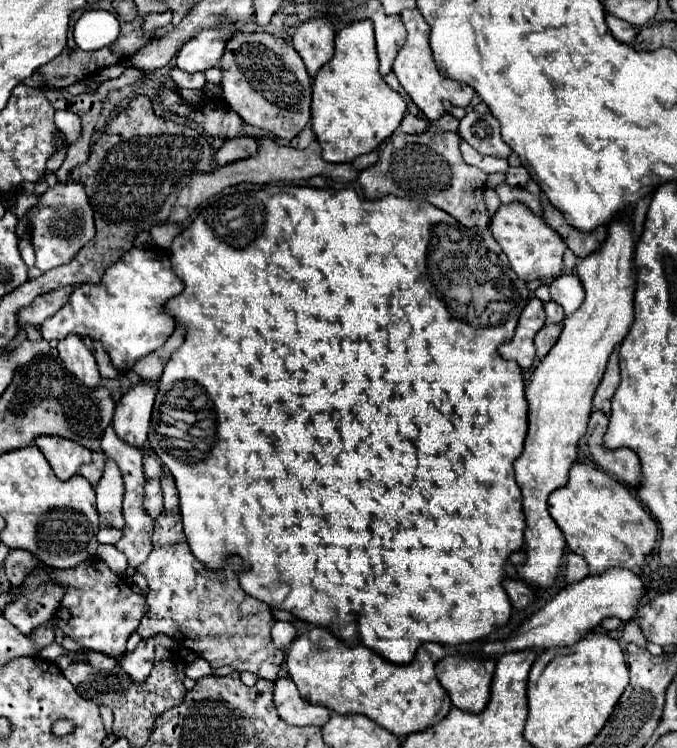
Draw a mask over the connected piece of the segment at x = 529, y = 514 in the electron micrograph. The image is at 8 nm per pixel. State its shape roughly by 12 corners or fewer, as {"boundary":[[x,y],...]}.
{"boundary":[[613,220],[577,260],[581,308],[527,384],[519,580],[567,550],[547,498],[567,482],[607,360],[633,324],[635,234]]}

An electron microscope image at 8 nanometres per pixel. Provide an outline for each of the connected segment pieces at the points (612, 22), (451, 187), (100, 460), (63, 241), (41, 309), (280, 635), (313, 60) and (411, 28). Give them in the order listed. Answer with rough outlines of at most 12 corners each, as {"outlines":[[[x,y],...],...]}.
{"outlines":[[[607,14],[607,26],[619,42],[631,44],[635,28]],[[393,132],[361,170],[369,200],[431,202],[493,242],[487,174],[457,132]],[[93,452],[93,462],[81,466],[79,474],[97,486],[103,474],[103,452]],[[77,182],[49,188],[27,212],[41,272],[95,236]],[[57,288],[37,296],[17,312],[23,328],[43,324],[65,304],[73,288]],[[277,620],[271,628],[271,640],[287,650],[297,630],[291,622]],[[325,16],[297,26],[291,42],[309,76],[333,56],[335,28]],[[401,12],[407,42],[393,72],[429,118],[465,108],[475,90],[439,74],[429,24]]]}

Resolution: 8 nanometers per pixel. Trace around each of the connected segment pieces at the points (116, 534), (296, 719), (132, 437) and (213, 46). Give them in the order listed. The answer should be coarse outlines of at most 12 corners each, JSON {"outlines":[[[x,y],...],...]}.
{"outlines":[[[101,528],[97,540],[101,544],[115,544],[121,530]],[[289,676],[275,682],[279,716],[295,726],[323,726],[331,710],[301,698]],[[155,384],[117,402],[113,428],[125,444],[147,442]],[[229,22],[201,30],[177,52],[177,68],[195,74],[217,66]]]}

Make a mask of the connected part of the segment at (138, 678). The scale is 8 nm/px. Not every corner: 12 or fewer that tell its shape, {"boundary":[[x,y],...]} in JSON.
{"boundary":[[164,634],[143,640],[135,652],[119,658],[119,666],[137,684],[153,666],[156,645],[174,650],[178,642]]}

